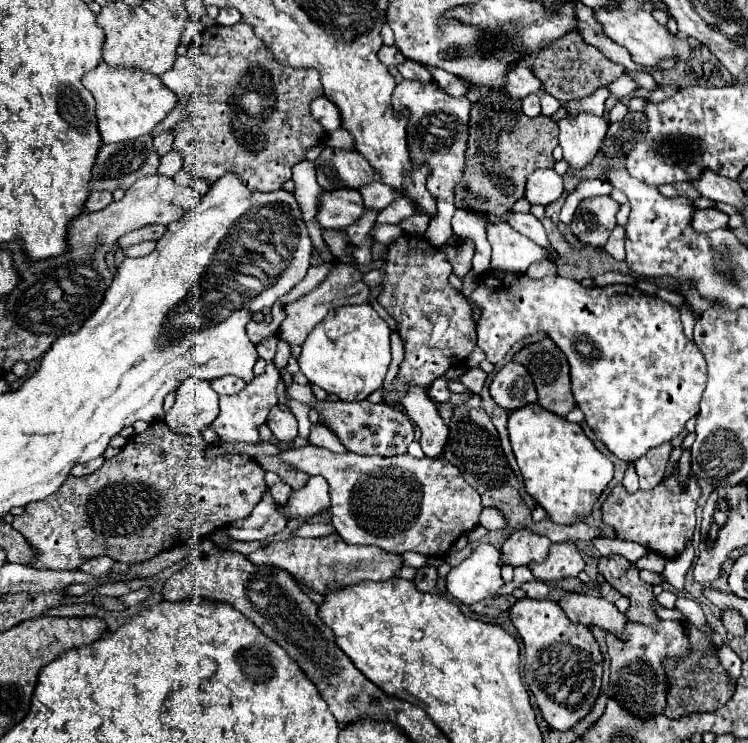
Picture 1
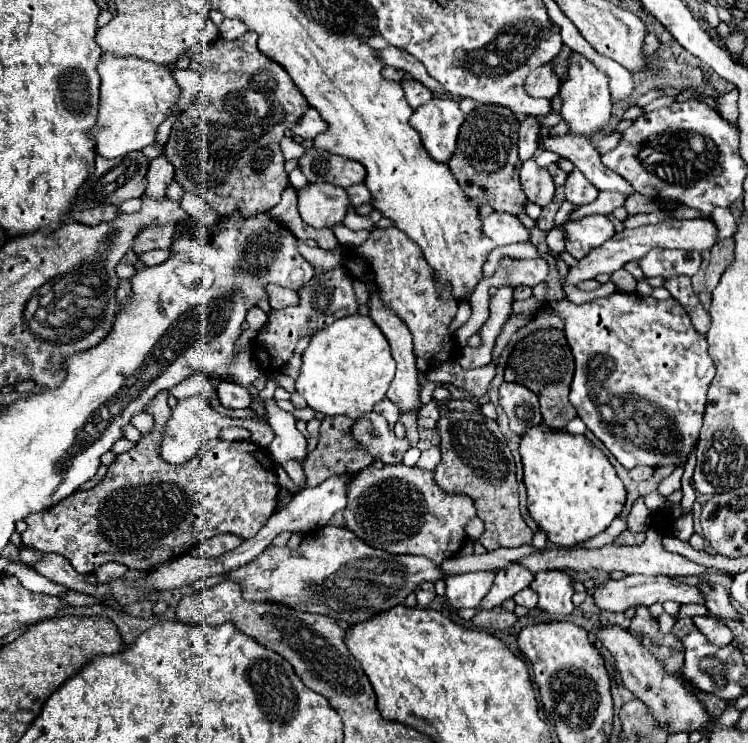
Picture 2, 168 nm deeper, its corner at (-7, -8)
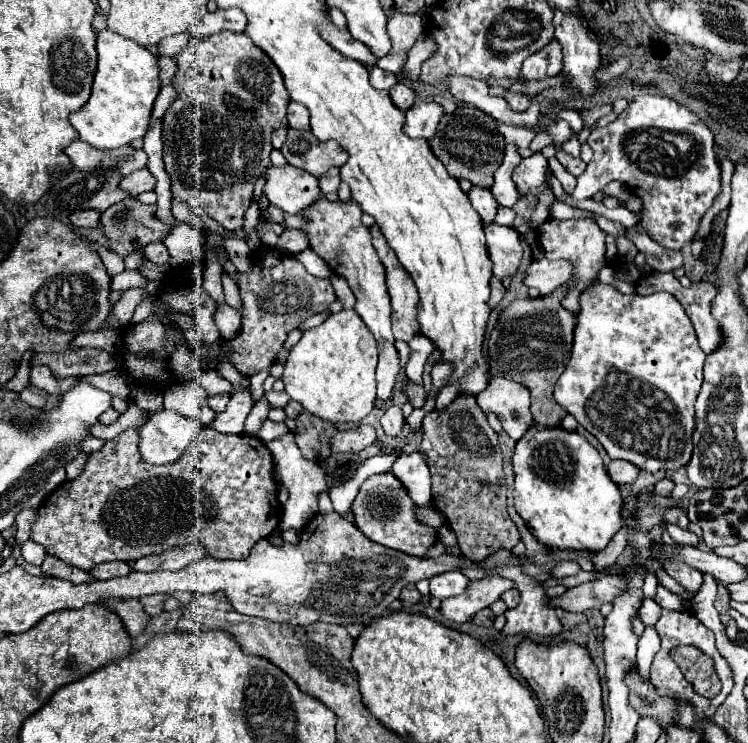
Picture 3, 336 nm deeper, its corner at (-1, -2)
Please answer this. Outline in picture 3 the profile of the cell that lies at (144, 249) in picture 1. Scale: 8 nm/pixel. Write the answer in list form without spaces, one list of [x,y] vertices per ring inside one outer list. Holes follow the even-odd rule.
[[[154,242],[154,244],[148,244],[144,248],[144,256],[146,260],[154,262],[154,264],[166,264],[168,262],[168,250],[162,242]]]

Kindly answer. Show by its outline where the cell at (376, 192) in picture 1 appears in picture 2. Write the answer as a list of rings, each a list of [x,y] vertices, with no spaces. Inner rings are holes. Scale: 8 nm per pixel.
[[[356,184],[354,188],[348,188],[348,190],[350,190],[350,200],[352,200],[354,206],[372,204],[372,194],[364,184]]]

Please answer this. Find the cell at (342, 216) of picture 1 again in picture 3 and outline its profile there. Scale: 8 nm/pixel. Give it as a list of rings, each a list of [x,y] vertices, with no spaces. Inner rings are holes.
[[[268,166],[264,176],[266,184],[262,194],[270,200],[272,206],[288,214],[300,214],[320,196],[318,178],[314,178],[306,170],[292,166]]]

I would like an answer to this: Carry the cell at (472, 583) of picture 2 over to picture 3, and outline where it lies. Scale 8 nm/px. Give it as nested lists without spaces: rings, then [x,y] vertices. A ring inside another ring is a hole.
[[[448,570],[438,576],[432,576],[428,582],[430,582],[430,594],[438,600],[444,600],[450,596],[462,594],[462,590],[468,588],[470,580],[458,570]]]

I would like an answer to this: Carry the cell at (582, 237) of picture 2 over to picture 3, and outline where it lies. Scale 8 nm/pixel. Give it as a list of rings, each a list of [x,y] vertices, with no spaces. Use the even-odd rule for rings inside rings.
[[[550,218],[548,222],[544,222],[540,226],[538,240],[540,240],[542,250],[546,252],[546,258],[550,258],[550,260],[570,260],[572,266],[574,266],[572,278],[562,284],[566,288],[566,296],[560,300],[560,304],[572,314],[580,312],[578,298],[580,298],[582,290],[588,288],[596,280],[598,270],[602,266],[606,266],[604,238],[606,238],[606,232],[602,232],[592,218],[578,218],[578,220],[552,220]]]

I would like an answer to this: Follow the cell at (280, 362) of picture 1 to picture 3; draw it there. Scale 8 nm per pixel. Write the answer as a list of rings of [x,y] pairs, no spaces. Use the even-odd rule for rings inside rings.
[[[250,390],[236,392],[230,398],[226,410],[222,414],[216,414],[210,428],[220,432],[220,434],[242,434],[244,432],[244,420],[248,416],[248,412],[252,410],[252,406],[254,406],[254,402],[250,398]]]

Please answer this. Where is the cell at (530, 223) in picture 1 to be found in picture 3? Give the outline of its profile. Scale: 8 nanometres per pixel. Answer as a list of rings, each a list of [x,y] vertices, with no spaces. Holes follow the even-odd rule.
[[[472,186],[472,188],[468,190],[468,200],[470,200],[470,204],[476,208],[476,212],[480,214],[482,220],[486,220],[486,222],[492,222],[492,220],[494,220],[494,214],[496,214],[498,204],[496,204],[496,200],[494,200],[494,196],[490,194],[488,188]]]

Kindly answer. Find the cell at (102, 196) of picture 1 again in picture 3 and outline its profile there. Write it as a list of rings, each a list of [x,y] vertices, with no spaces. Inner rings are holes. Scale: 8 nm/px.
[[[80,210],[80,212],[74,212],[70,216],[70,222],[76,228],[94,228],[100,222],[100,212],[96,212],[96,210]]]

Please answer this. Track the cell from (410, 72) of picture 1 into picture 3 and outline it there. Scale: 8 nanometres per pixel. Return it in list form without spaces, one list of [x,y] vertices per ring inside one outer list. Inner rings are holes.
[[[396,84],[396,86],[392,86],[392,90],[390,90],[390,100],[392,100],[392,104],[394,104],[398,110],[402,110],[402,112],[406,112],[406,110],[414,104],[414,98],[416,98],[414,90],[410,90],[406,84]]]

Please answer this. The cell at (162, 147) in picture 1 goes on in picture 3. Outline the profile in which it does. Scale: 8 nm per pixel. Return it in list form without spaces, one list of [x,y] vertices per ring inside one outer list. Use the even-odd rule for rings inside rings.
[[[148,168],[146,170],[138,170],[136,174],[130,174],[130,176],[120,180],[120,188],[124,192],[128,192],[130,196],[138,196],[138,194],[142,194],[146,190],[154,190],[154,184],[156,184],[156,180],[148,172]]]

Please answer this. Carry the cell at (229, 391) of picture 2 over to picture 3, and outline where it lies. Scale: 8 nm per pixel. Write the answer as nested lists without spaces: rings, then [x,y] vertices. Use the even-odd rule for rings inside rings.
[[[218,394],[218,396],[210,396],[210,398],[208,398],[208,406],[210,406],[214,412],[224,412],[224,410],[226,410],[228,400],[230,400],[230,394]]]

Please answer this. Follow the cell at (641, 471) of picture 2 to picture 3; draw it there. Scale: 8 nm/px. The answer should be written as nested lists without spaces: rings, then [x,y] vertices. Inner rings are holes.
[[[610,460],[606,464],[606,472],[610,476],[612,482],[616,484],[634,484],[636,476],[638,476],[638,468],[632,466],[630,462],[624,462],[624,460]]]

